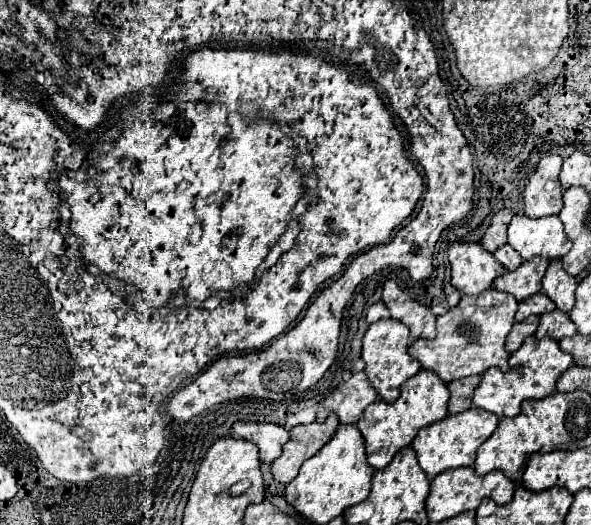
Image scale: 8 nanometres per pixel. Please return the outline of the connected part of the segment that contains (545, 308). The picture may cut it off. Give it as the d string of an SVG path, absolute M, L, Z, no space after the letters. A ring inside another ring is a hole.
M539 292L539 294L535 294L535 296L531 296L531 298L523 300L523 302L519 302L519 310L517 310L515 320L521 322L521 320L525 320L531 314L541 316L541 314L547 314L547 312L553 312L553 310L555 310L553 300L549 300L543 292Z

